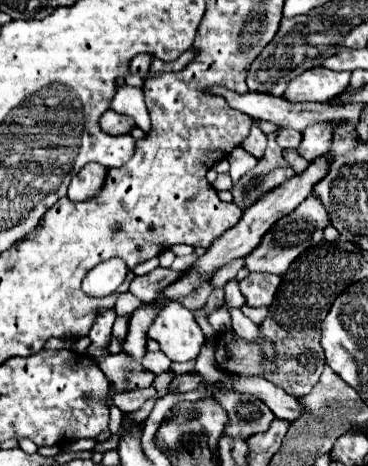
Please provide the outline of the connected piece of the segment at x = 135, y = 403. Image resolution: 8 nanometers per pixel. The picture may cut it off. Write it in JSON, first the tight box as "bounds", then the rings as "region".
{"bounds":[106,387,156,413],"region":[[[148,387],[148,389],[140,389],[140,391],[130,391],[130,393],[108,395],[106,403],[108,403],[108,407],[116,405],[122,413],[134,413],[134,411],[138,411],[144,405],[146,399],[150,399],[154,395],[156,395],[156,389]]]}

